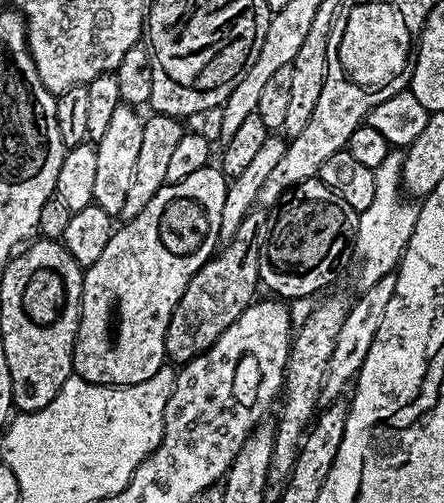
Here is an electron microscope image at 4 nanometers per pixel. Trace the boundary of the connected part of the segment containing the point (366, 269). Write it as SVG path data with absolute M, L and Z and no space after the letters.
M390 151L387 159L383 159L383 163L379 163L379 167L373 170L373 174L375 175L375 199L371 202L371 207L367 207L367 211L360 213L357 218L355 253L356 256L361 256L361 282L359 283L361 289L375 287L375 283L379 283L379 279L383 279L383 275L396 270L397 266L401 264L401 256L405 253L405 248L415 231L417 222L418 206L412 200L409 202L401 198L401 189L403 190L402 154Z

